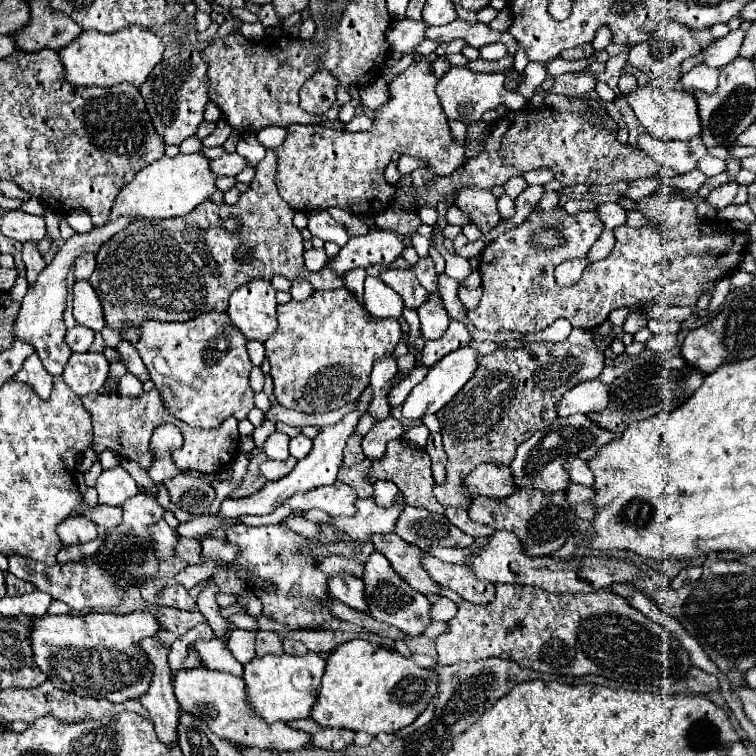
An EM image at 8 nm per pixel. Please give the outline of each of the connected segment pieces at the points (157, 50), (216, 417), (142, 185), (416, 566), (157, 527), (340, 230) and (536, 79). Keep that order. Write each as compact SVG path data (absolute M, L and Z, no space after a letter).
M127 26L111 34L87 30L69 46L59 50L59 58L65 68L65 80L71 86L117 86L121 82L129 82L139 88L155 64L161 62L163 50L165 46L157 34L141 26Z
M207 312L187 322L159 322L159 320L145 320L139 328L139 340L133 344L141 360L145 362L155 388L161 392L163 404L167 410L183 420L189 426L213 428L219 426L225 418L235 416L237 420L247 418L249 410L253 408L253 390L249 386L249 372L253 368L247 348L245 336L239 328L233 326L227 312Z
M177 154L173 158L163 156L161 160L145 166L135 174L135 178L123 186L113 202L111 220L127 214L137 218L175 218L189 214L195 206L209 200L217 192L217 174L211 170L209 160L201 154Z
M395 532L391 534L373 534L371 544L377 552L381 552L393 566L393 570L417 592L421 594L437 594L437 584L429 578L427 572L423 572L419 560L423 550L405 542Z
M159 520L157 524L149 526L149 534L151 534L151 540L155 542L153 550L159 560L167 560L175 556L175 548L179 540L179 534L175 528L171 528L165 520Z
M325 210L309 214L309 230L313 236L317 236L325 242L335 242L339 246L345 246L349 240L347 226L341 222L335 222Z
M529 62L525 68L525 80L519 86L519 94L523 94L527 100L531 98L531 92L541 86L541 82L547 76L547 62Z

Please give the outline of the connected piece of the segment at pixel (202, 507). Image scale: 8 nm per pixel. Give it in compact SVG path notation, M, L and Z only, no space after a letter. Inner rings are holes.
M179 474L163 482L163 486L169 490L171 502L193 516L205 514L215 500L215 490L211 484L187 474Z

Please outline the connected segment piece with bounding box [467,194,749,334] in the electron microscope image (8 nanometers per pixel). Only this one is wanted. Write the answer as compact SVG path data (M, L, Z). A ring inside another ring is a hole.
M651 194L645 196L645 202L641 202L641 210L645 210L645 216L649 218L651 224L641 226L641 228L629 228L629 226L619 226L615 228L615 246L611 254L605 260L589 262L583 270L583 276L573 284L573 286L559 286L553 270L555 266L573 260L573 258L587 258L589 248L593 242L601 236L603 232L603 222L597 218L597 212L577 212L577 214L567 214L563 208L555 208L553 211L539 213L537 210L531 212L531 216L515 226L499 234L497 240L493 240L481 256L479 272L481 272L481 286L483 286L483 298L475 310L469 310L467 316L469 320L491 334L497 332L523 332L523 334L535 334L551 326L557 318L569 320L575 328L587 328L593 330L601 322L607 320L607 316L615 308L623 306L637 306L643 308L653 302L667 302L669 306L689 306L693 308L699 300L699 294L705 284L713 284L721 278L731 276L741 258L743 252L747 250L749 238L745 232L735 232L735 230L725 230L729 228L721 220L699 220L697 218L697 202L689 198L675 198L675 196L659 196ZM559 227L559 232L565 240L561 246L555 248L537 248L535 242L535 230L538 228ZM665 232L673 232L671 238L665 238Z

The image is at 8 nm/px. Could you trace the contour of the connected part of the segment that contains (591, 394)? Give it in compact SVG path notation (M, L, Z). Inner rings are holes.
M599 378L587 380L565 392L565 398L561 398L559 404L559 416L565 418L577 412L583 414L601 412L607 408L607 404L609 404L609 386L603 384Z

